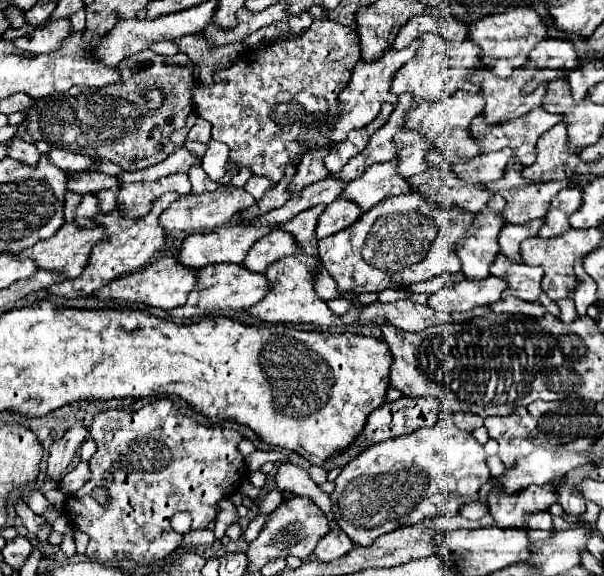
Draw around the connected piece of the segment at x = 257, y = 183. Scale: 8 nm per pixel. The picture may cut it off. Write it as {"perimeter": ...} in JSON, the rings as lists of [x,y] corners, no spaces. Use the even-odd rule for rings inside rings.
{"perimeter":[[[251,177],[251,179],[245,183],[243,189],[245,189],[249,195],[253,195],[255,199],[259,199],[271,185],[273,185],[273,183],[271,183],[269,179],[263,179],[263,177]]]}

